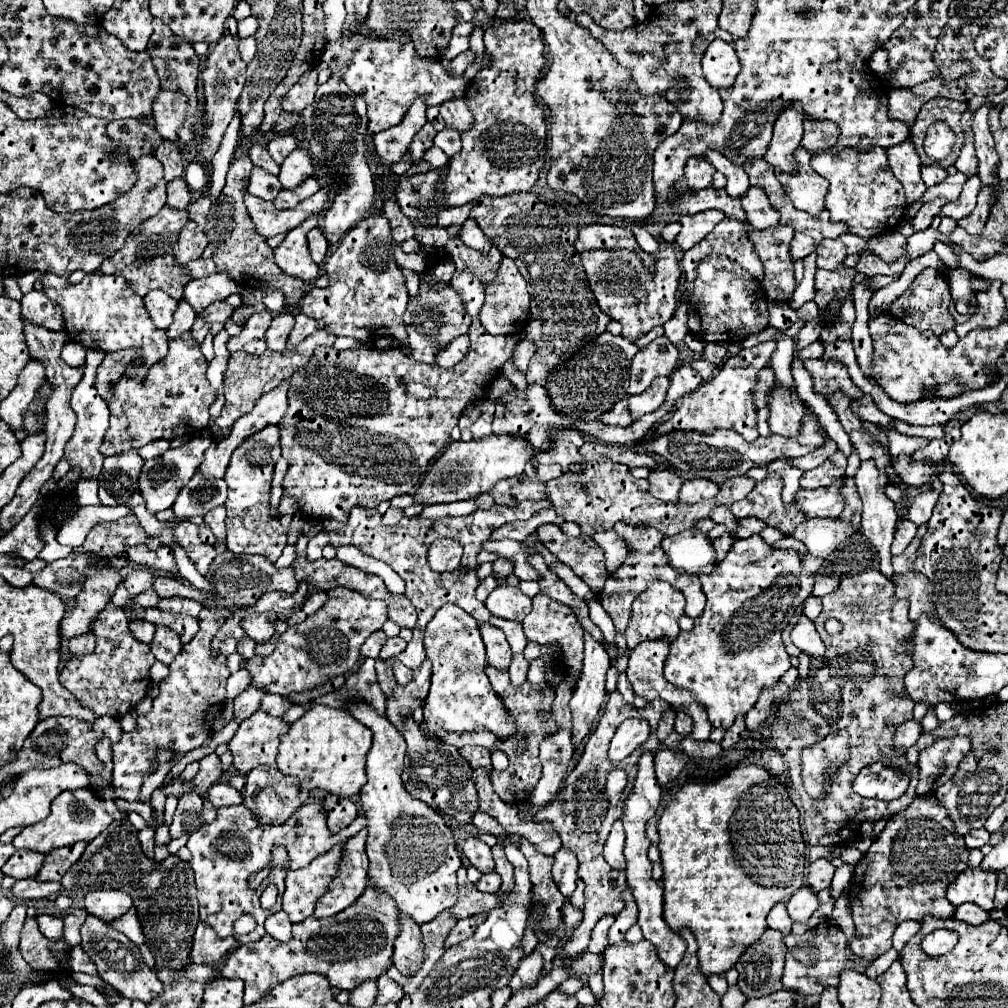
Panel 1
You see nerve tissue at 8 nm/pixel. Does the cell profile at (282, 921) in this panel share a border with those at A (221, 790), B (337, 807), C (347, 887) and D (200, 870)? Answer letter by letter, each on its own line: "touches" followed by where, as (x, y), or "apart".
A: apart
B: apart
C: apart
D: touches (267, 918)

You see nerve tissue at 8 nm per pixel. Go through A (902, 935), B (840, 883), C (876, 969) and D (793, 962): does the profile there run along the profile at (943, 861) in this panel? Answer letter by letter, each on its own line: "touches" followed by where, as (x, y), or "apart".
A: touches (899, 924)
B: touches (851, 878)
C: touches (882, 954)
D: touches (863, 957)

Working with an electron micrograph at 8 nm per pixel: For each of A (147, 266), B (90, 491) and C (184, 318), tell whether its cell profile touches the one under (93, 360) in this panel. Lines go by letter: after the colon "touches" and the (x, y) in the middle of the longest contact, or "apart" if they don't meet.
A: apart
B: touches (89, 479)
C: apart

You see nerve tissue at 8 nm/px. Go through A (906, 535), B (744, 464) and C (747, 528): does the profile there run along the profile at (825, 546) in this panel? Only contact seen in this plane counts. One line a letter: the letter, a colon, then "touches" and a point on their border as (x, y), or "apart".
A: apart
B: apart
C: apart

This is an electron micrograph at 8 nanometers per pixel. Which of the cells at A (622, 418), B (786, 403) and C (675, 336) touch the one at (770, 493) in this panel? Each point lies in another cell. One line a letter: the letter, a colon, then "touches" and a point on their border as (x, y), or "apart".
A: apart
B: apart
C: apart

